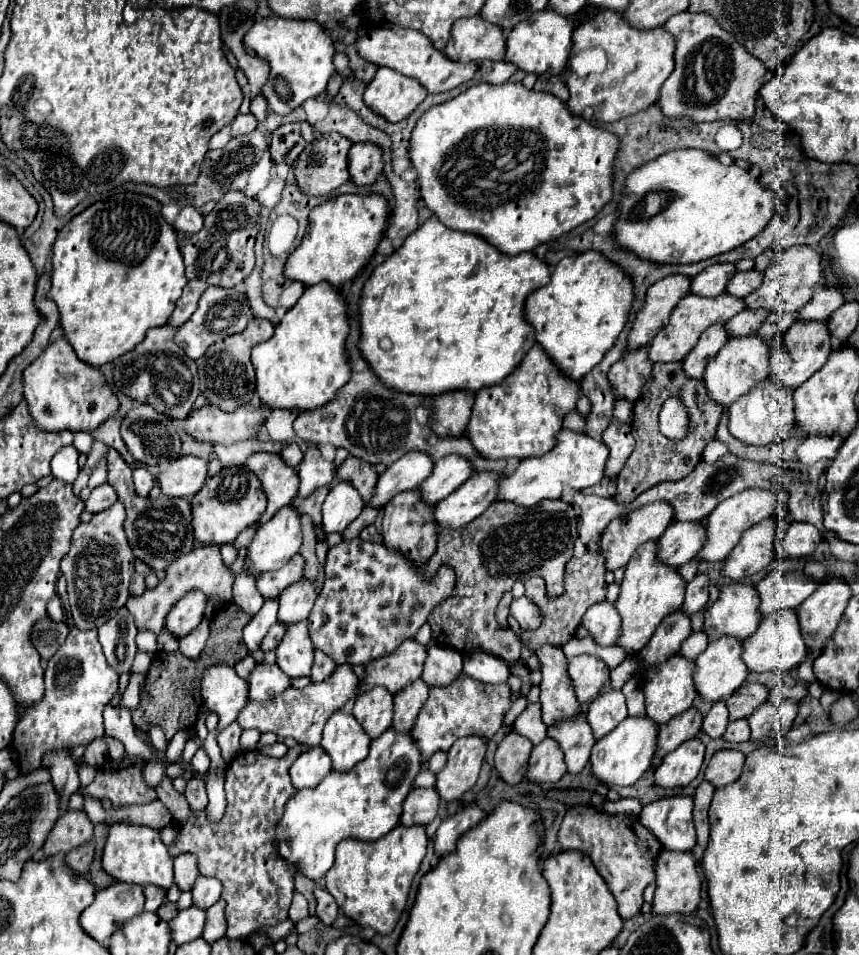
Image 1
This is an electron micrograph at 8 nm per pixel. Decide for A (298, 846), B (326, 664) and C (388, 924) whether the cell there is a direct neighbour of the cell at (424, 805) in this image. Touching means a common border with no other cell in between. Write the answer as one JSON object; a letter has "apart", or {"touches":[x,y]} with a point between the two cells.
{"A":{"touches":[402,805]},"B":"apart","C":{"touches":[411,826]}}

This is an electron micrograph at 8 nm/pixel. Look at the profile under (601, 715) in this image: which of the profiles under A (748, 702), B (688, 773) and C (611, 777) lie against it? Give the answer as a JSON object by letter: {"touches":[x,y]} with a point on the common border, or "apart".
{"A":"apart","B":"apart","C":{"touches":[612,728]}}

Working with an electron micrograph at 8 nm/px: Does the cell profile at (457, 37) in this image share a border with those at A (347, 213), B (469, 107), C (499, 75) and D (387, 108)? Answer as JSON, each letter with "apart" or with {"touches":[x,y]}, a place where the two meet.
{"A":"apart","B":"apart","C":{"touches":[490,60]},"D":"apart"}

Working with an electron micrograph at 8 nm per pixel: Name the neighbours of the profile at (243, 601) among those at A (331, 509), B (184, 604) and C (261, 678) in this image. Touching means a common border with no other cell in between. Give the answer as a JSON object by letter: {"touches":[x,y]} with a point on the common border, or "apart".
{"A":"apart","B":"apart","C":"apart"}

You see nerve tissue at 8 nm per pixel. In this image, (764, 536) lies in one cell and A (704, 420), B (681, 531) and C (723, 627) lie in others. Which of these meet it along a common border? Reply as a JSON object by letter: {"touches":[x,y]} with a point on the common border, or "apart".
{"A":"apart","B":"apart","C":{"touches":[739,581]}}

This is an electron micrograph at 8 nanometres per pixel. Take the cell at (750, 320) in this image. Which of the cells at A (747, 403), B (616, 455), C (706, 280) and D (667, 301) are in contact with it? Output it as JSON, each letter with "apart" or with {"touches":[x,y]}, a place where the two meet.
{"A":"apart","B":"apart","C":"apart","D":"apart"}

